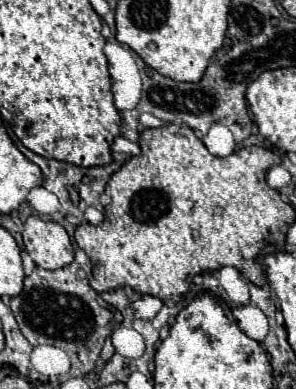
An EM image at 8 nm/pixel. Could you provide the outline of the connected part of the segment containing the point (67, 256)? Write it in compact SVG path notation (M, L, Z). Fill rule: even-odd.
M29 216L23 228L23 244L33 262L45 270L57 270L73 262L73 244L57 222Z

